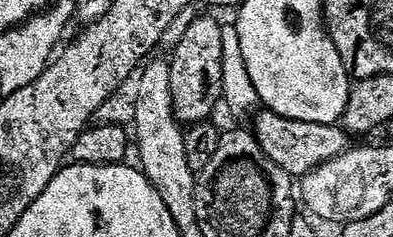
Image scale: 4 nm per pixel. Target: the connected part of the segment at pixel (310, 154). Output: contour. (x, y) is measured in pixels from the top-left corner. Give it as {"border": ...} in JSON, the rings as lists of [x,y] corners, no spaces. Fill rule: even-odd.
{"border":[[[266,110],[259,113],[261,114],[255,120],[255,128],[253,127],[255,139],[258,140],[261,150],[265,150],[267,157],[292,178],[306,176],[308,172],[346,152],[349,147],[348,133],[339,124],[301,122]]]}

